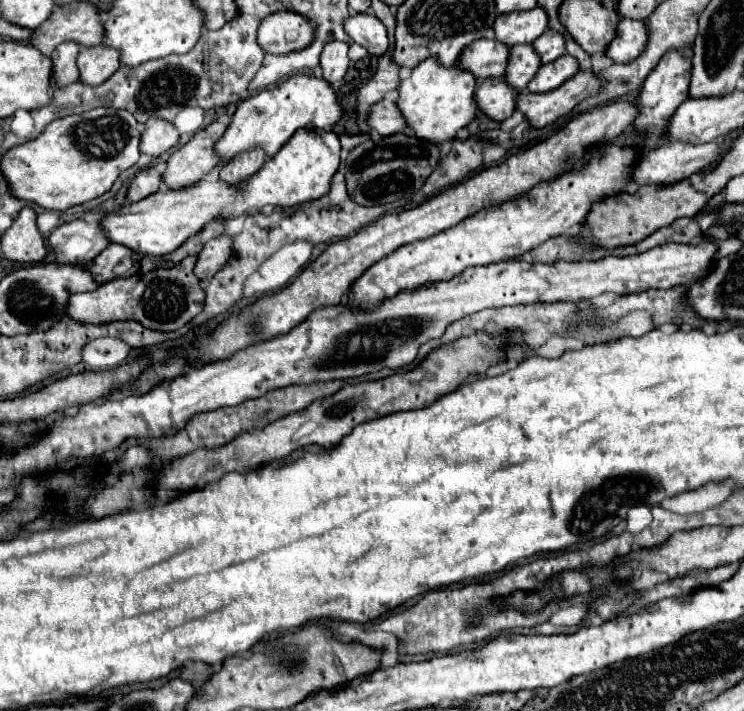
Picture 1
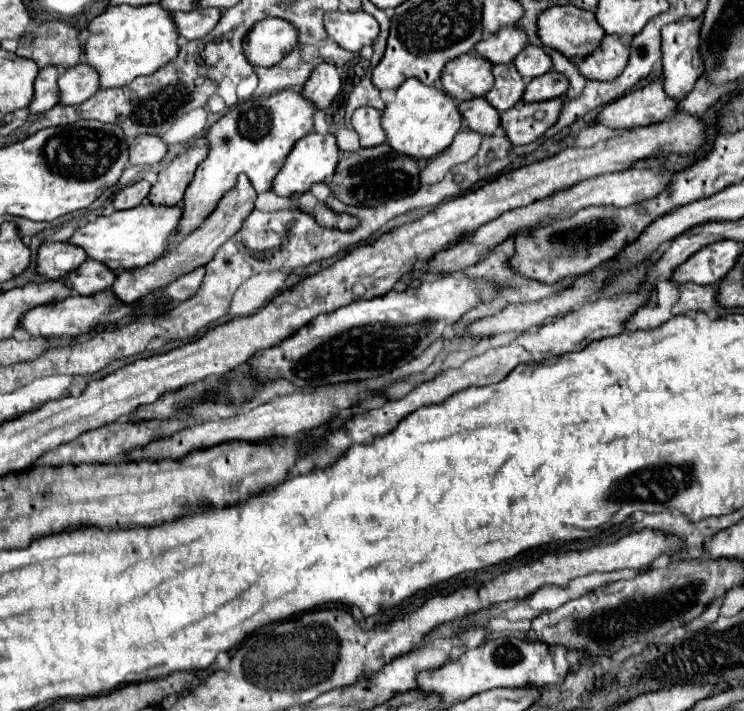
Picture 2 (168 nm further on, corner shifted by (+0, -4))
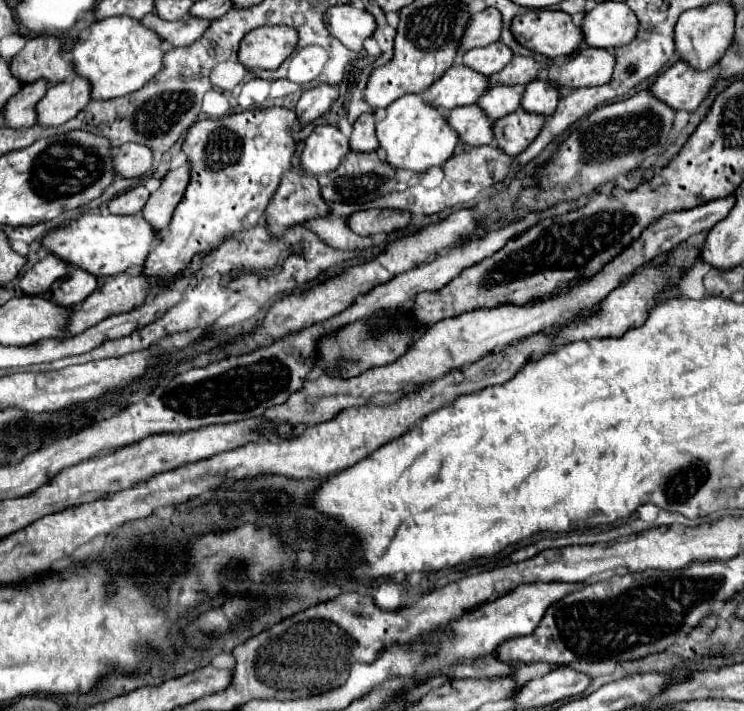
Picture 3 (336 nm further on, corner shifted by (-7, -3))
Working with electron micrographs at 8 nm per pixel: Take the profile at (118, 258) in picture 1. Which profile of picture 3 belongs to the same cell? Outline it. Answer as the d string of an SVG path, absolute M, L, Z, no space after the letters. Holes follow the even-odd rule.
M73 267L67 277L53 283L51 293L53 301L61 305L79 305L91 291L95 291L97 279L95 275L87 275L87 271L79 271L79 267Z

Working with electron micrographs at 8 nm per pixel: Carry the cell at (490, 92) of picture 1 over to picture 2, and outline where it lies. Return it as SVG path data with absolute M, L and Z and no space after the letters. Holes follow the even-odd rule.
M486 98L460 102L458 110L466 120L468 130L478 132L482 136L494 134L494 130L500 126L500 114L486 102Z

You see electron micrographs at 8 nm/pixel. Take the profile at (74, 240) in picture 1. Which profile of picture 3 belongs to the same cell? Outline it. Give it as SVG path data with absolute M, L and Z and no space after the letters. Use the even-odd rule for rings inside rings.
M47 253L41 261L37 261L19 281L19 287L27 295L45 295L55 279L61 279L71 267L63 263L63 259L55 259L55 255Z

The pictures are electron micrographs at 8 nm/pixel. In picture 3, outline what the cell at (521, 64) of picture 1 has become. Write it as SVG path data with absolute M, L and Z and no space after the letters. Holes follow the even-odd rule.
M495 85L491 87L479 101L479 107L487 113L489 119L501 119L503 115L509 115L521 107L521 97L523 97L525 85L519 87L505 87L505 85Z

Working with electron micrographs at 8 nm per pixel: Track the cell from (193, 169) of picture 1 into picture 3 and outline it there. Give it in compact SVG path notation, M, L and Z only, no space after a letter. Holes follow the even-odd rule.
M189 163L169 171L165 177L163 177L163 183L161 187L149 197L147 205L143 207L141 215L159 231L165 231L169 221L171 221L171 215L179 203L179 199L183 199L183 191L187 189L187 183L189 183Z

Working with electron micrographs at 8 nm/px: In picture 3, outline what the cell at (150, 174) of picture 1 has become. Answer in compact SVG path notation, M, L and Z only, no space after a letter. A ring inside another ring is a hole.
M139 185L115 197L109 203L109 211L115 215L135 215L135 213L141 213L147 199L149 199L149 191L143 185Z

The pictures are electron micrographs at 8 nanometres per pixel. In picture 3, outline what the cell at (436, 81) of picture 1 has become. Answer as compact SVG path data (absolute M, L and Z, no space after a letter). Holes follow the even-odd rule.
M407 93L387 107L385 117L377 123L377 139L385 161L397 169L427 171L433 165L443 165L455 151L459 135L447 127L445 115L425 103L419 93Z

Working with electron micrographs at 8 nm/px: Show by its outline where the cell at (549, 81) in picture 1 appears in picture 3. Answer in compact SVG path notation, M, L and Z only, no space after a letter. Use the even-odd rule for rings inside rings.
M535 79L525 87L521 107L529 113L551 115L557 107L557 101L559 101L559 89L551 87L547 79Z

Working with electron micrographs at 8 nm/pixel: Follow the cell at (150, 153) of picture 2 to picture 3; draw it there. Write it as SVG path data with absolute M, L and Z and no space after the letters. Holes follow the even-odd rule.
M125 143L113 151L113 163L121 177L139 177L151 169L153 151L141 143Z

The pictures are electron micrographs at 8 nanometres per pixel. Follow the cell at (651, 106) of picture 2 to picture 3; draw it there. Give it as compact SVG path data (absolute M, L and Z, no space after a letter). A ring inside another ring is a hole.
M685 61L673 63L649 87L651 95L667 103L673 111L693 113L717 79L717 65L709 71L693 71Z

